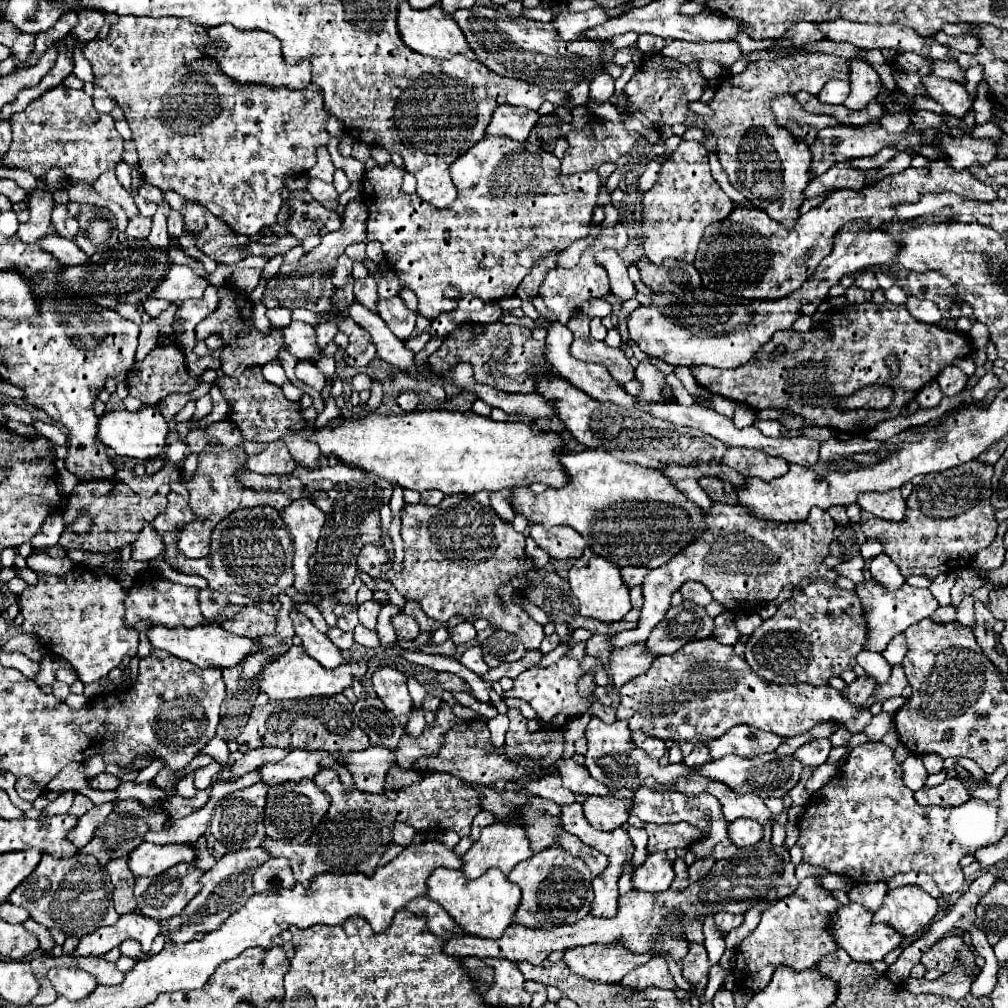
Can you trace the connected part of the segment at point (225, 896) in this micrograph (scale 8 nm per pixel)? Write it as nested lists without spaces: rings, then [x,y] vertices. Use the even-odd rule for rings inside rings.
[[[263,847],[225,853],[217,861],[217,865],[201,877],[203,889],[197,893],[197,897],[191,899],[187,909],[181,915],[165,921],[167,939],[171,939],[173,943],[187,943],[187,941],[195,939],[195,933],[209,933],[209,931],[217,929],[231,913],[235,913],[235,909],[241,909],[247,903],[247,899],[255,895],[253,885],[251,885],[251,869],[255,865],[261,865],[263,861],[267,861],[267,857],[269,857],[269,853]]]

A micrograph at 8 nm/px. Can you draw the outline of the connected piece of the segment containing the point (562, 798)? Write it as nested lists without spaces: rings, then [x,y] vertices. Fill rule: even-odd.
[[[549,775],[549,777],[543,777],[543,781],[533,781],[533,783],[527,783],[525,789],[531,793],[531,795],[539,795],[543,799],[549,799],[557,805],[571,805],[575,801],[575,795],[571,791],[567,791],[565,787],[561,787],[561,779],[557,775]]]

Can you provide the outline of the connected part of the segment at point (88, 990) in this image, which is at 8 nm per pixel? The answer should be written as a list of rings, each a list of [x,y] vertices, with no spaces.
[[[53,967],[47,973],[49,981],[53,983],[55,991],[61,997],[67,997],[69,1001],[79,1001],[93,993],[93,989],[99,985],[91,973],[75,967]]]

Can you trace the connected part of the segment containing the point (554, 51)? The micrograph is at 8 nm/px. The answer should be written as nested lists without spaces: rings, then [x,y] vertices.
[[[473,5],[471,9],[455,11],[455,21],[463,31],[471,51],[477,59],[487,65],[491,71],[503,77],[513,77],[519,81],[535,83],[541,89],[559,89],[569,93],[579,81],[595,77],[601,73],[603,63],[613,61],[613,49],[607,43],[595,41],[571,41],[565,43],[557,37],[551,23],[527,21],[507,17],[507,11],[497,11],[489,5]]]

